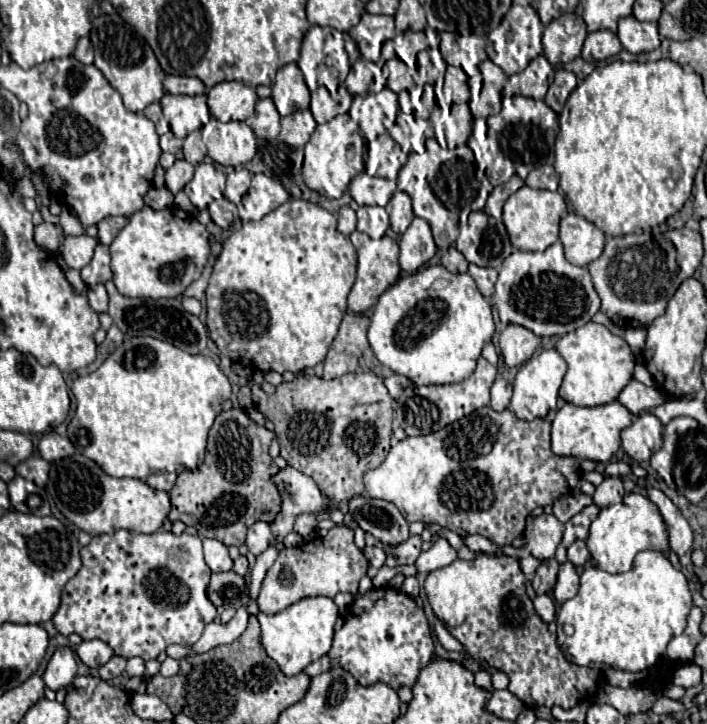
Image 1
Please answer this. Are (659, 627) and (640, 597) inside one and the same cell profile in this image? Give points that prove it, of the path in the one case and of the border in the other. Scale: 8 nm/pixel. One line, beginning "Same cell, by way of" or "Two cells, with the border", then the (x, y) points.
Same cell, by way of (656, 629)

